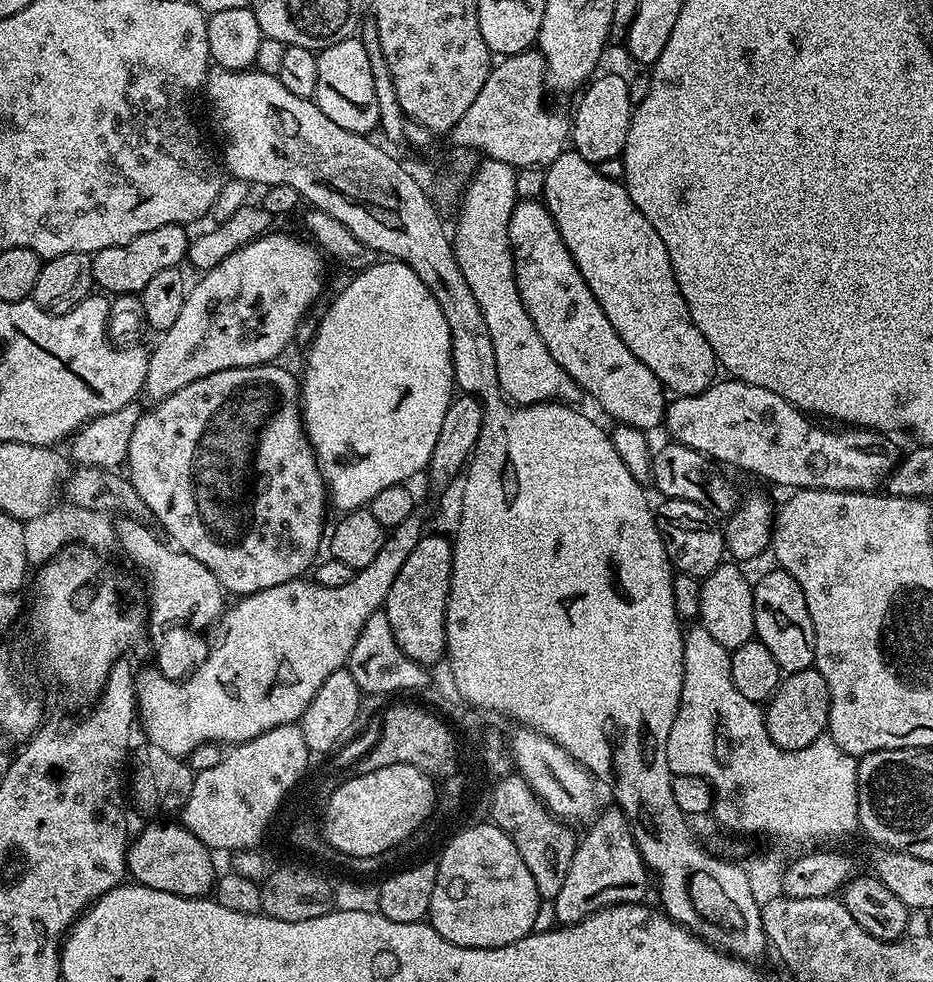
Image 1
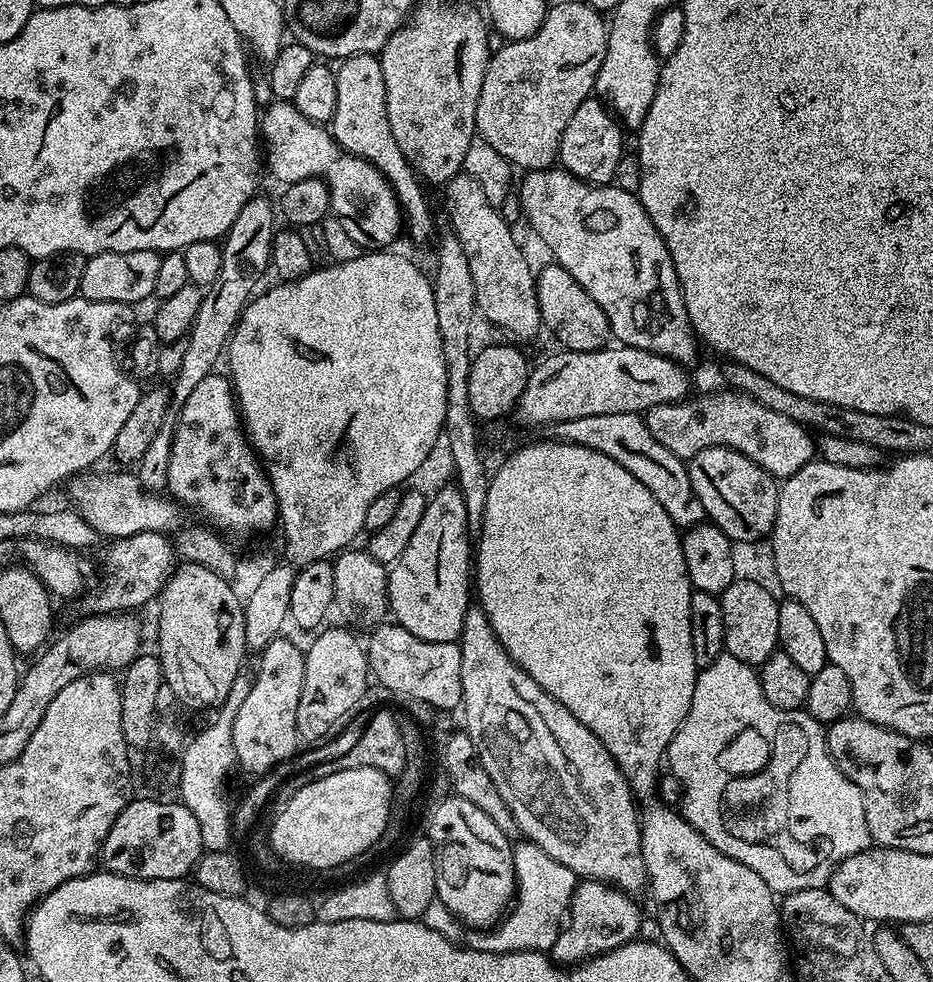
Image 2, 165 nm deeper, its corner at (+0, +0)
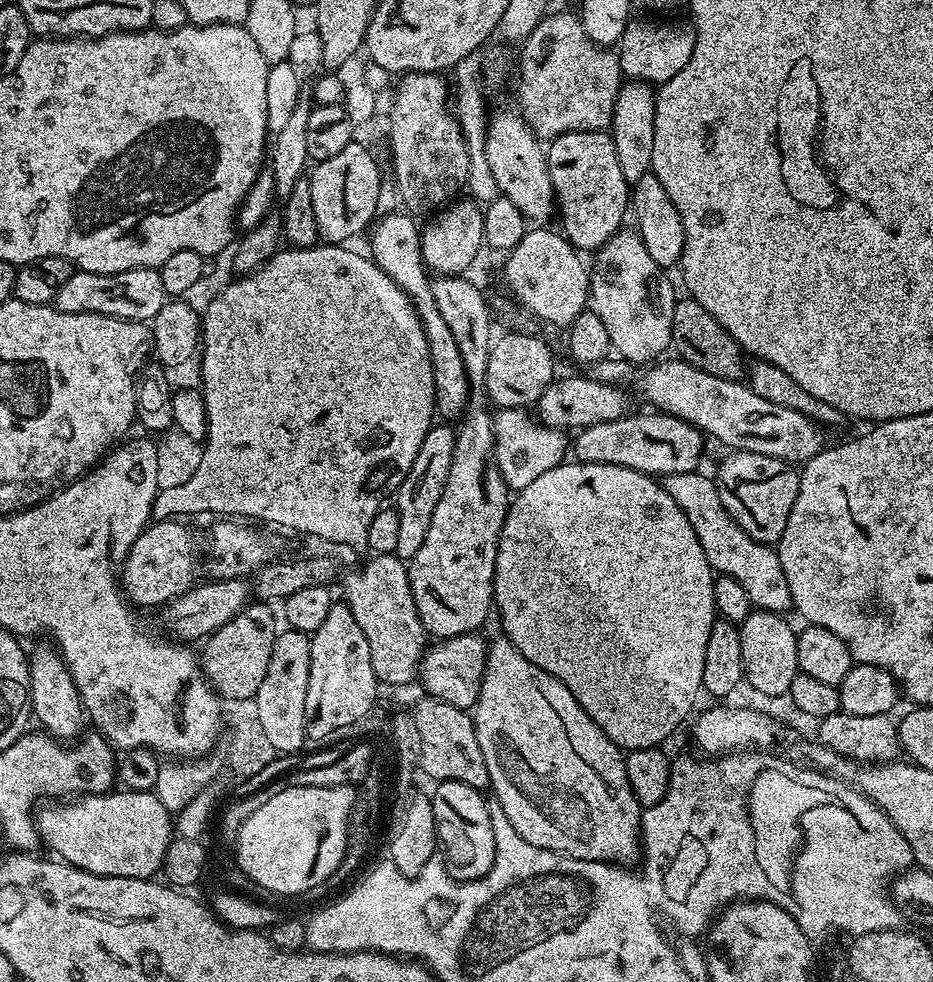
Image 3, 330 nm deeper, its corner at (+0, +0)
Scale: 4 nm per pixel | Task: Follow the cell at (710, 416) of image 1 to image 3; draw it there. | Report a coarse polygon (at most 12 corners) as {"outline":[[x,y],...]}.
{"outline":[[644,410],[575,433],[585,464],[663,478],[701,467],[689,420]]}

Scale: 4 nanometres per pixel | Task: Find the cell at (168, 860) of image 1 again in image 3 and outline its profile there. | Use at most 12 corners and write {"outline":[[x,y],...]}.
{"outline":[[155,791],[80,794],[36,827],[65,864],[146,880],[174,820]]}

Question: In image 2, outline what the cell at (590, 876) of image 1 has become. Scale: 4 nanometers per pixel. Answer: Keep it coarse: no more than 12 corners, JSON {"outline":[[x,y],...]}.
{"outline":[[581,879],[550,950],[575,966],[637,939],[629,893]]}

